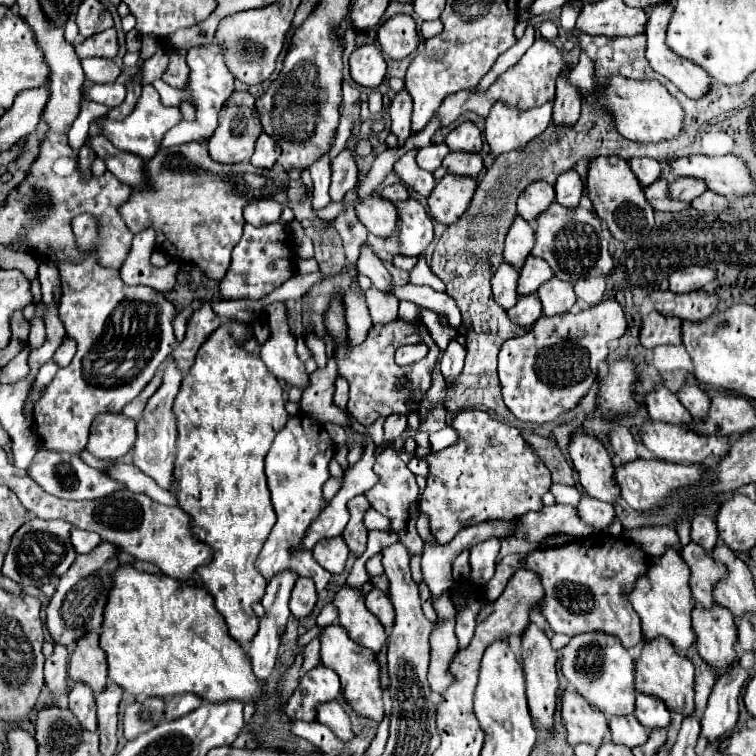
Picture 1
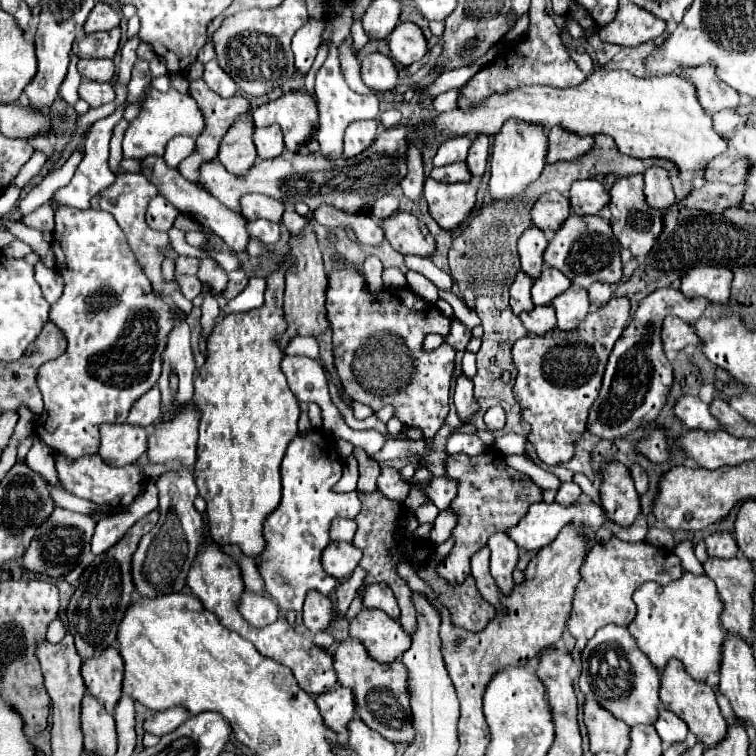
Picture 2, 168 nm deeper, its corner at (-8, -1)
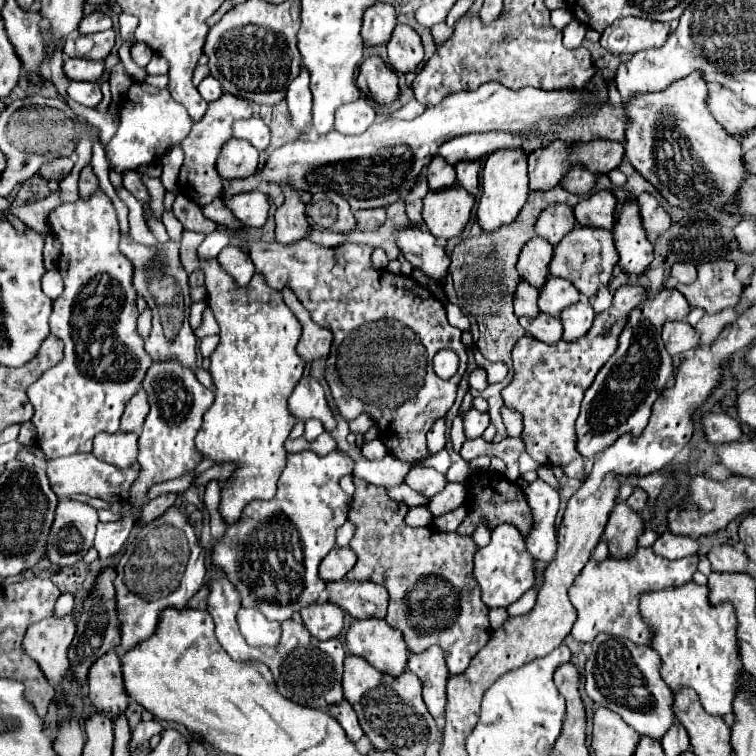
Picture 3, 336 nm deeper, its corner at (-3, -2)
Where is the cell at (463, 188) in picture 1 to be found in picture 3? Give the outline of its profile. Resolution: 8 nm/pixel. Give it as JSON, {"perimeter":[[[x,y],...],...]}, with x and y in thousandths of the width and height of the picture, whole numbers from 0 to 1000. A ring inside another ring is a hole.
{"perimeter":[[[610,246],[567,254],[560,265],[560,291],[578,315],[602,315],[620,294],[628,262]]]}

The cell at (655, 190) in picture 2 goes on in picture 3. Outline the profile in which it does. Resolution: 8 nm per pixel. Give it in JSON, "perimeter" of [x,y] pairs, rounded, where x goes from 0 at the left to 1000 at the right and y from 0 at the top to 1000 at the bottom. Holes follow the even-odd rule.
{"perimeter":[[[861,257],[845,259],[845,280],[848,280],[848,294],[858,317],[866,317],[869,312],[874,312],[888,296],[885,283],[872,272],[866,259]]]}

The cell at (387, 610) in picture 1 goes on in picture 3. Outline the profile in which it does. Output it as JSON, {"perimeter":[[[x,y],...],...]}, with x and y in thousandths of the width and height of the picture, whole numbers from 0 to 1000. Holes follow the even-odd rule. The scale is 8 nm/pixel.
{"perimeter":[[[459,765],[433,772],[435,796],[454,804],[467,817],[509,817],[515,786],[496,770],[464,770]]]}

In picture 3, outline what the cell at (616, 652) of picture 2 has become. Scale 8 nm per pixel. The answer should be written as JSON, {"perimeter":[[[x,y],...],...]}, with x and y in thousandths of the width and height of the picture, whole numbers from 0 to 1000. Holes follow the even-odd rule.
{"perimeter":[[[792,839],[784,849],[784,862],[774,878],[774,913],[787,934],[800,934],[816,942],[848,974],[874,979],[896,955],[890,944],[890,913],[882,910],[872,892],[872,865],[858,854],[843,854],[835,847]]]}

